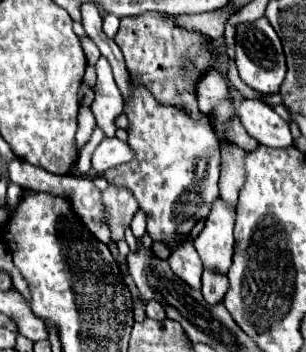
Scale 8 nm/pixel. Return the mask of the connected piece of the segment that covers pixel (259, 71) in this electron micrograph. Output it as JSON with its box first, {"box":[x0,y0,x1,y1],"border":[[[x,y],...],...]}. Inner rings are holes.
{"box":[236,18,286,94],"border":[[[266,18],[236,26],[236,66],[240,78],[260,94],[276,94],[286,76],[286,60],[278,34]]]}

